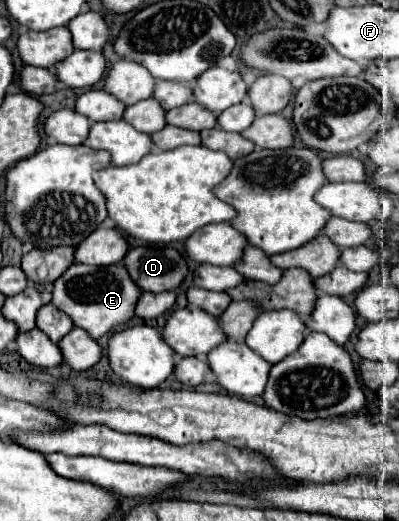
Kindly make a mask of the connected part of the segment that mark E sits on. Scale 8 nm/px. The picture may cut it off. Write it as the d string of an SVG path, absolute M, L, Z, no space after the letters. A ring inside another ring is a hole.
M72 264L56 282L54 282L54 292L52 292L52 304L66 312L72 320L74 326L84 328L92 338L102 338L104 334L108 334L110 330L114 330L120 324L126 324L134 318L134 304L138 304L138 296L142 294L142 290L138 286L134 286L134 280L130 280L126 266L120 264L112 264L112 266L102 266L102 268L94 268L94 266L86 266L86 264Z

